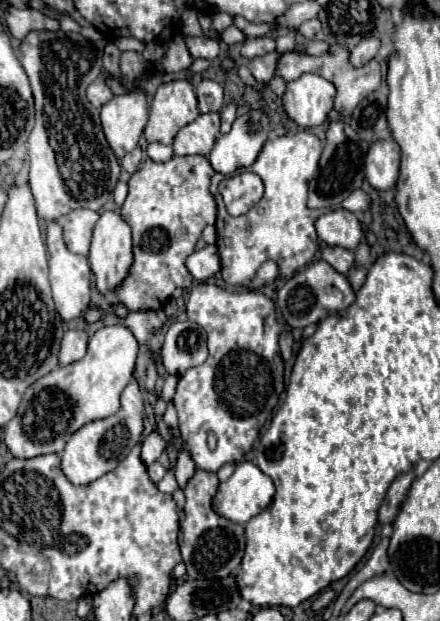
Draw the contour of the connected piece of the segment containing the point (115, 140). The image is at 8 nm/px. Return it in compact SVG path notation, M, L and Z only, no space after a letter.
M128 93L114 97L100 111L102 129L110 149L116 157L124 157L134 147L138 147L138 139L148 121L148 103L144 93Z

